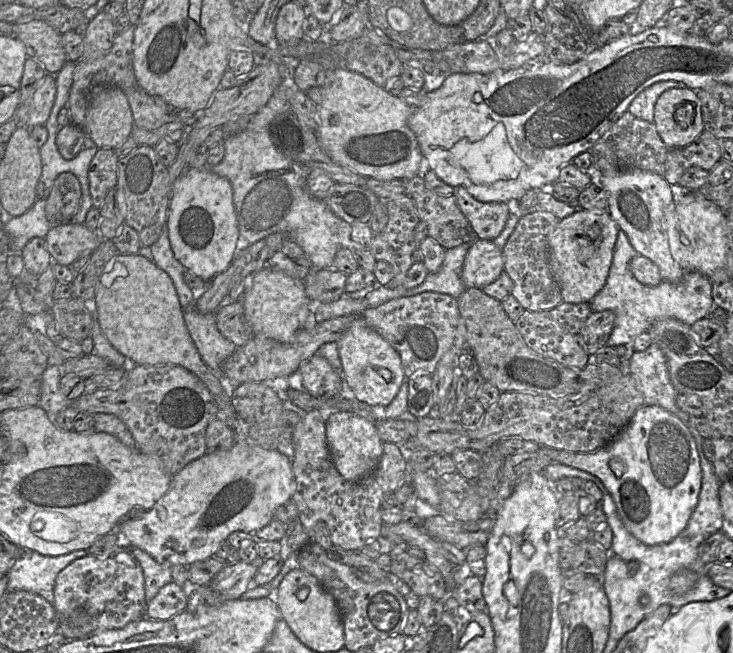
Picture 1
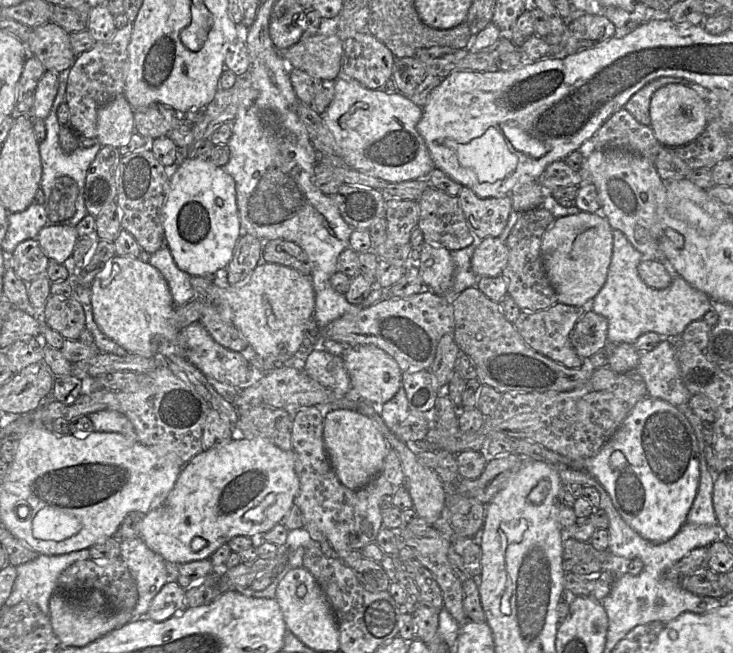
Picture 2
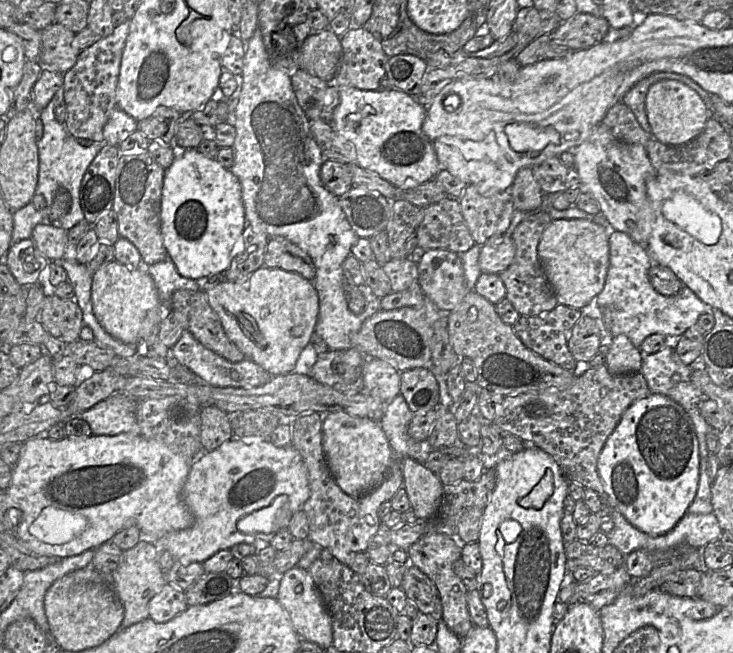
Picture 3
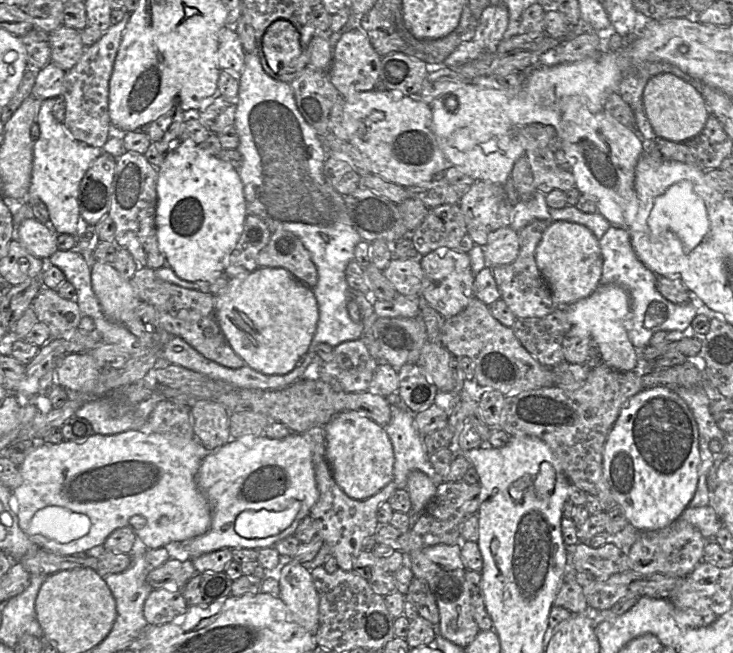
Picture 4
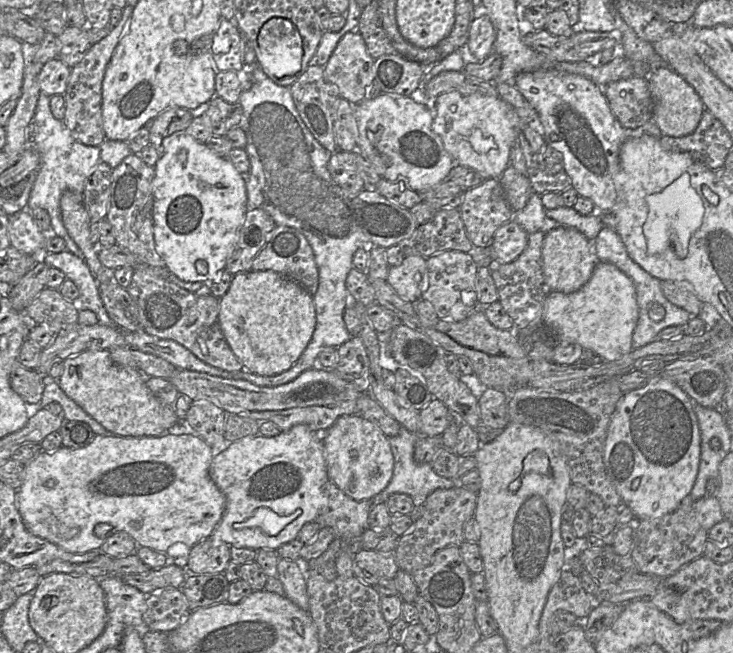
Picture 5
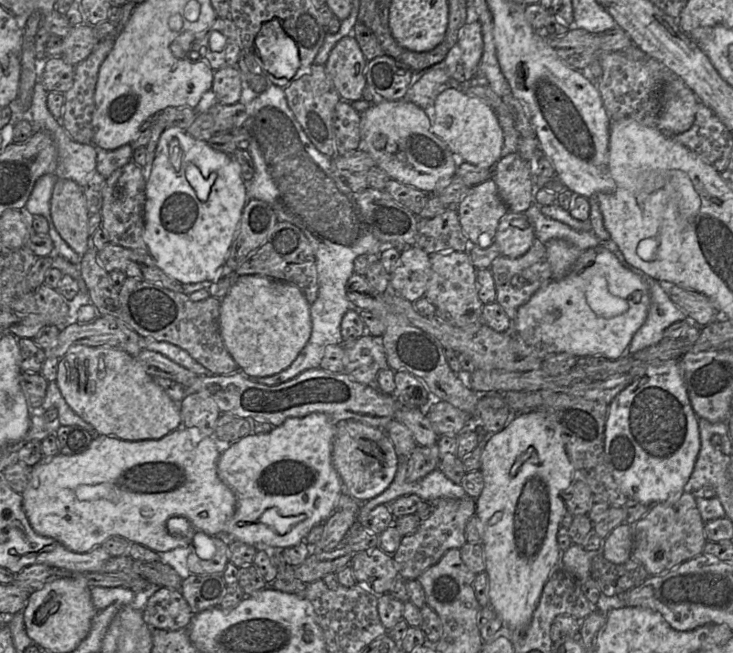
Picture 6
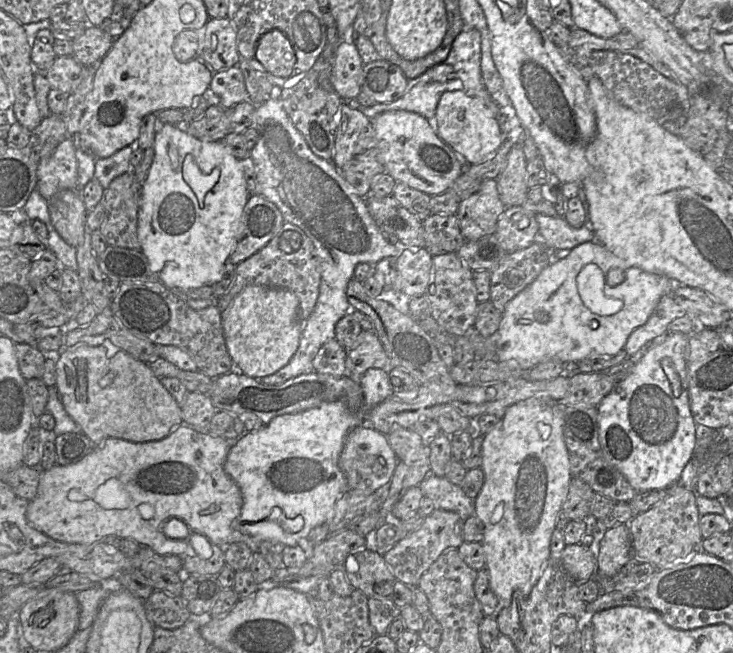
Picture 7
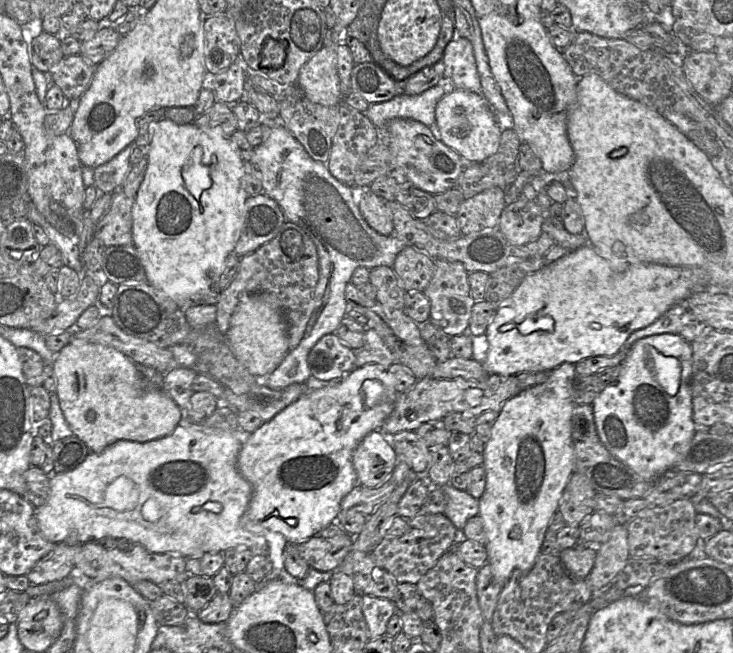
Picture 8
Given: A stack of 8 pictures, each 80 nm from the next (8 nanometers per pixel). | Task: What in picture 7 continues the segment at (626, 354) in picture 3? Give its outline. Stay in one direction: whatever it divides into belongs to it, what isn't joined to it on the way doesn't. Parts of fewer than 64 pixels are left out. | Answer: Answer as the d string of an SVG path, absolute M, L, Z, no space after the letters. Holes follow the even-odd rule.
M596 240L580 244L559 260L552 260L530 285L506 304L494 334L495 359L515 361L522 371L528 371L549 359L572 363L589 356L616 355L624 349L630 334L648 321L659 300L669 295L674 285L665 276L628 265ZM588 264L597 265L605 277L612 268L624 270L625 280L621 284L611 287L606 282L604 286L605 296L623 301L624 306L619 312L598 315L582 301L577 277Z

